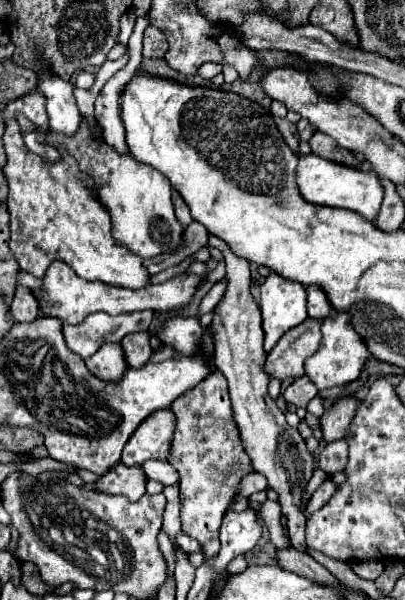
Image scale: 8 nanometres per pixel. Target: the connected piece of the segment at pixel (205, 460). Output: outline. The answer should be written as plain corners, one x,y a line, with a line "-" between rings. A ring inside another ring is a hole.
216,369
198,385
176,401
174,415
178,419
172,441
170,463
180,473
182,493
182,533
204,545
204,557
218,553
220,521
238,493
240,479
252,471
250,459
242,447
232,405
228,397
226,377

